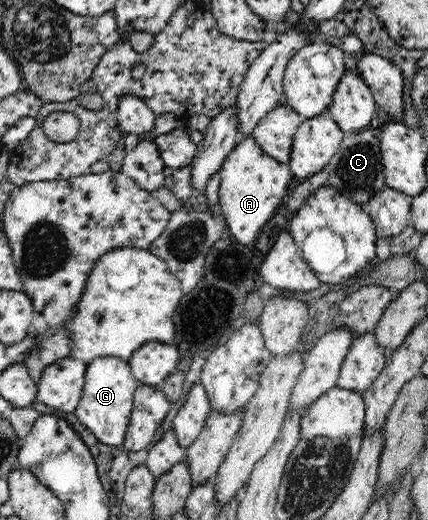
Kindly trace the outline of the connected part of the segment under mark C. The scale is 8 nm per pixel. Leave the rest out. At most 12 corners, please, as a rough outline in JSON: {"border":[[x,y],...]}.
{"border":[[381,129],[345,134],[326,169],[297,185],[295,214],[334,186],[368,213],[386,186]]}

